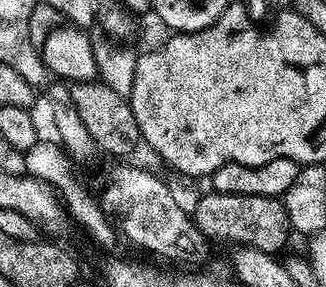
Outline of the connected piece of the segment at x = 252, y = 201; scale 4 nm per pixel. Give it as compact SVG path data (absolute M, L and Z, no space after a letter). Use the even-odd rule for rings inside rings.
M208 191L208 196L203 196L193 208L193 221L200 234L208 241L216 240L219 244L235 244L239 248L249 247L257 250L279 254L279 251L287 244L287 239L293 236L291 223L285 214L282 199L273 196L242 196L241 194L221 194L220 192Z

